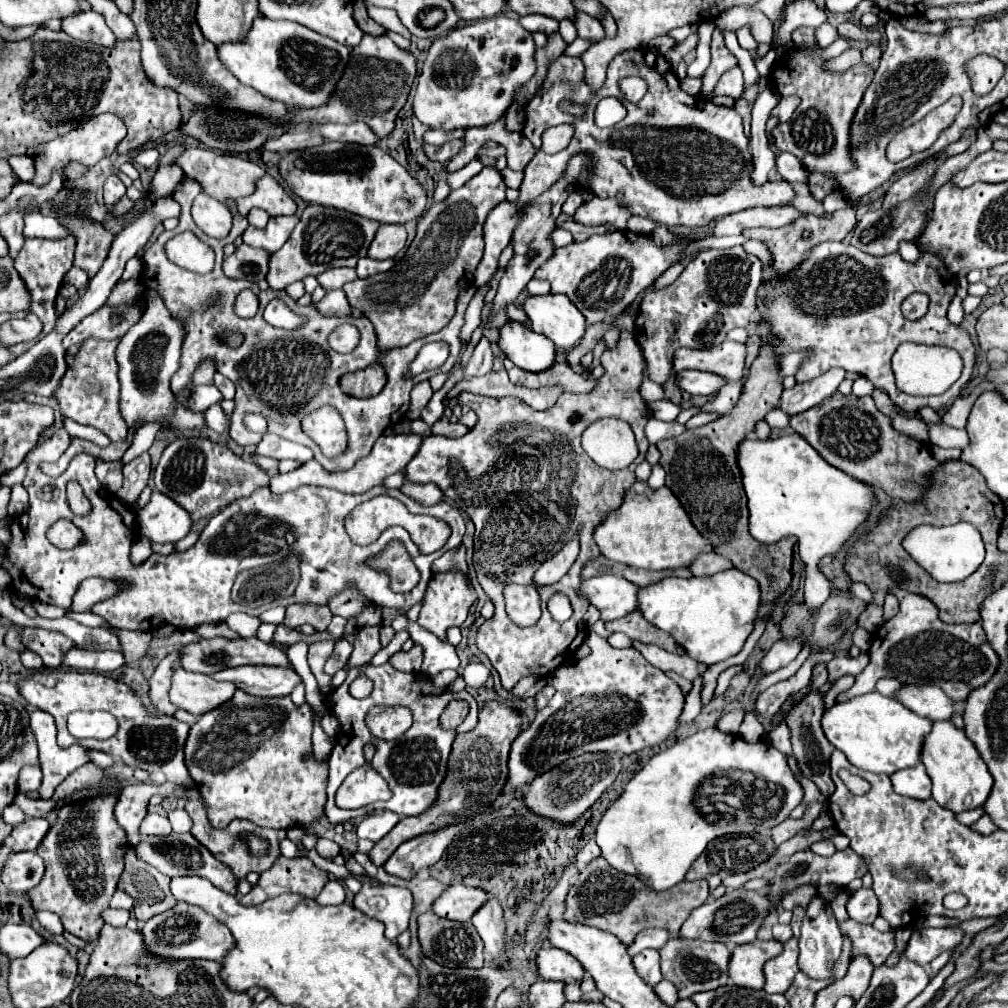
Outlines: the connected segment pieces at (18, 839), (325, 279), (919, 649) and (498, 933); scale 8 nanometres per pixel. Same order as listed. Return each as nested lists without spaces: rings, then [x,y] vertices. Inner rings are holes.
[[[29,818],[23,824],[17,824],[9,836],[11,850],[37,850],[49,828],[51,824],[47,818]]]
[[[331,268],[331,270],[327,270],[327,272],[323,272],[323,274],[317,276],[319,284],[321,284],[327,292],[341,288],[343,284],[347,284],[347,282],[351,282],[351,280],[355,280],[355,278],[357,278],[357,274],[355,274],[353,268]]]
[[[901,588],[893,592],[901,602],[899,612],[875,632],[869,664],[857,674],[855,686],[841,692],[835,702],[873,692],[877,680],[887,676],[895,676],[903,684],[939,684],[939,688],[943,688],[955,702],[963,702],[971,690],[987,684],[995,676],[999,670],[999,656],[987,642],[981,622],[945,624],[939,620],[939,610],[931,600],[913,592],[903,592]]]
[[[491,898],[479,912],[473,916],[473,926],[477,928],[481,940],[485,942],[487,956],[503,956],[507,950],[505,938],[505,918],[497,898]]]

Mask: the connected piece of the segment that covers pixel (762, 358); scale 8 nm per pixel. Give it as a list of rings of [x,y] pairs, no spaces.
[[[771,334],[763,336],[759,356],[749,368],[749,376],[743,382],[741,398],[735,408],[701,426],[683,432],[677,438],[661,440],[657,448],[661,450],[661,466],[667,474],[667,488],[675,492],[683,508],[689,512],[691,522],[703,532],[711,544],[715,544],[717,554],[725,556],[735,564],[735,568],[753,576],[763,594],[763,602],[773,602],[791,582],[791,558],[795,536],[785,536],[773,544],[761,544],[753,540],[747,528],[747,496],[741,484],[741,470],[737,466],[739,444],[755,432],[755,424],[765,420],[765,414],[779,406],[781,396],[781,374],[779,374],[779,354],[771,344]]]

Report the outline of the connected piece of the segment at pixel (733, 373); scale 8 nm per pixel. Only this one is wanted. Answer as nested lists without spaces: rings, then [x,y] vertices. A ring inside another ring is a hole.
[[[725,340],[719,346],[705,350],[681,348],[675,354],[675,370],[707,370],[727,380],[741,380],[745,370],[745,344]]]

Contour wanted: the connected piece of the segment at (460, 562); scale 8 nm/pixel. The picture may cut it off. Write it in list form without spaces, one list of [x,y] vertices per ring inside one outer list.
[[[459,546],[459,548],[453,548],[449,552],[445,552],[439,560],[433,562],[433,573],[441,573],[451,570],[451,568],[457,568],[457,570],[463,570],[463,574],[467,575],[467,580],[471,580],[469,572],[467,572],[467,562],[465,562],[465,548]]]

